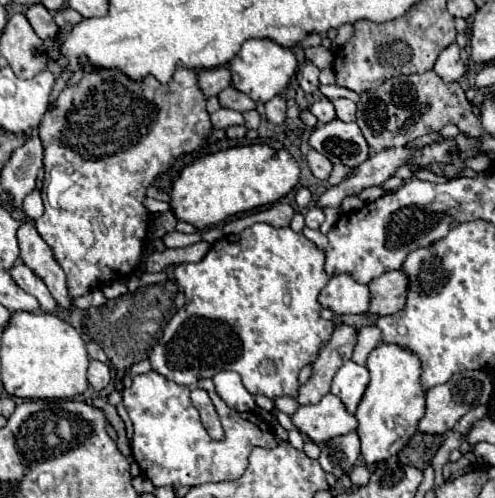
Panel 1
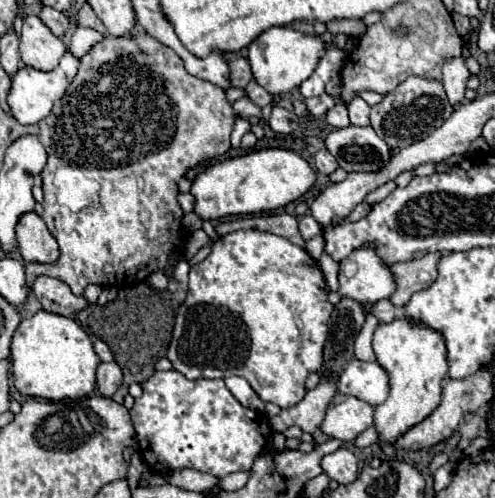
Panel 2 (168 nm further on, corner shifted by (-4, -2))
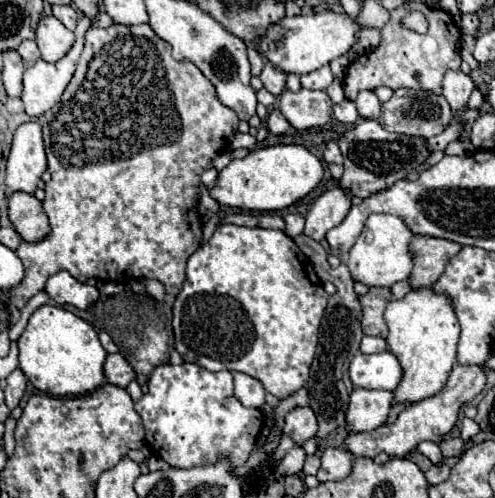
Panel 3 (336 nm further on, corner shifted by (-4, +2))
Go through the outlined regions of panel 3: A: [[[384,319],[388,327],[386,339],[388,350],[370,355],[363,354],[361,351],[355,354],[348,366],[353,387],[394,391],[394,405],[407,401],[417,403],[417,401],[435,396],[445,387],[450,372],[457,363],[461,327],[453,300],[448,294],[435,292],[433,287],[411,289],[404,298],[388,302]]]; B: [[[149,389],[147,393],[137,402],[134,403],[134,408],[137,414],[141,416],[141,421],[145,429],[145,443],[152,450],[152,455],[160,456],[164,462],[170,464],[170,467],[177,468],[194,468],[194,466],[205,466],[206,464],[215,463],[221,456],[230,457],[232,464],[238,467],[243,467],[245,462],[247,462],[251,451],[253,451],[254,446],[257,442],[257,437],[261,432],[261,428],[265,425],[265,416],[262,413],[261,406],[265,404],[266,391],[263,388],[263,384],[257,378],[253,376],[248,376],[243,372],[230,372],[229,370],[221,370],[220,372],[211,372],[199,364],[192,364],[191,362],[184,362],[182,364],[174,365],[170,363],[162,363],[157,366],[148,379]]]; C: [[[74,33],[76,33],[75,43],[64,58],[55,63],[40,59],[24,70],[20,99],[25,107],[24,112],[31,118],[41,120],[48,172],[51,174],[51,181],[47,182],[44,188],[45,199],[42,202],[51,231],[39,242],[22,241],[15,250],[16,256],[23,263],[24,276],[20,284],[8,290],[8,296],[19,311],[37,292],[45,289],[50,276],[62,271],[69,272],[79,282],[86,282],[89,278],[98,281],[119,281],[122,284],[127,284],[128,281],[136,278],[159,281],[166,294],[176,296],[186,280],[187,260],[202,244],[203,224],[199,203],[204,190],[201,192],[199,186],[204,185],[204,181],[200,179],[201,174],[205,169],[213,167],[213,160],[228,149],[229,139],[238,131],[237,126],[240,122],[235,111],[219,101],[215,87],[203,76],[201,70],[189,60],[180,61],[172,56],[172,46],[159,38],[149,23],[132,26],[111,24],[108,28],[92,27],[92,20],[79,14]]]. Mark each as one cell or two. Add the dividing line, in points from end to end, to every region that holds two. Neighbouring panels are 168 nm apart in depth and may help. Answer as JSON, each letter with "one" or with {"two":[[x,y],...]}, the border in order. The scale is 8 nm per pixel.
{"A":{"two":[[388,348],[397,358],[402,368],[402,377],[395,390]]},"B":{"two":[[232,372],[233,396],[244,405],[259,409]]},"C":{"two":[[91,27],[83,37],[82,50],[69,83],[60,99],[40,117],[41,119]]}}

